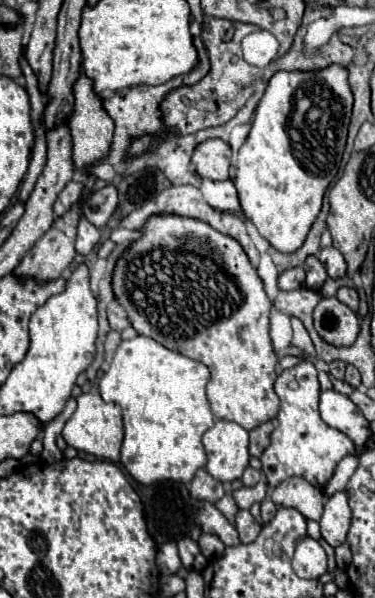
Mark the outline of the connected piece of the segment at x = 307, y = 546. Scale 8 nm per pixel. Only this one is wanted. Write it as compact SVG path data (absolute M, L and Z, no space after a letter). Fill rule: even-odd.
M305 536L293 556L293 570L299 578L319 578L327 572L327 554L317 540Z

